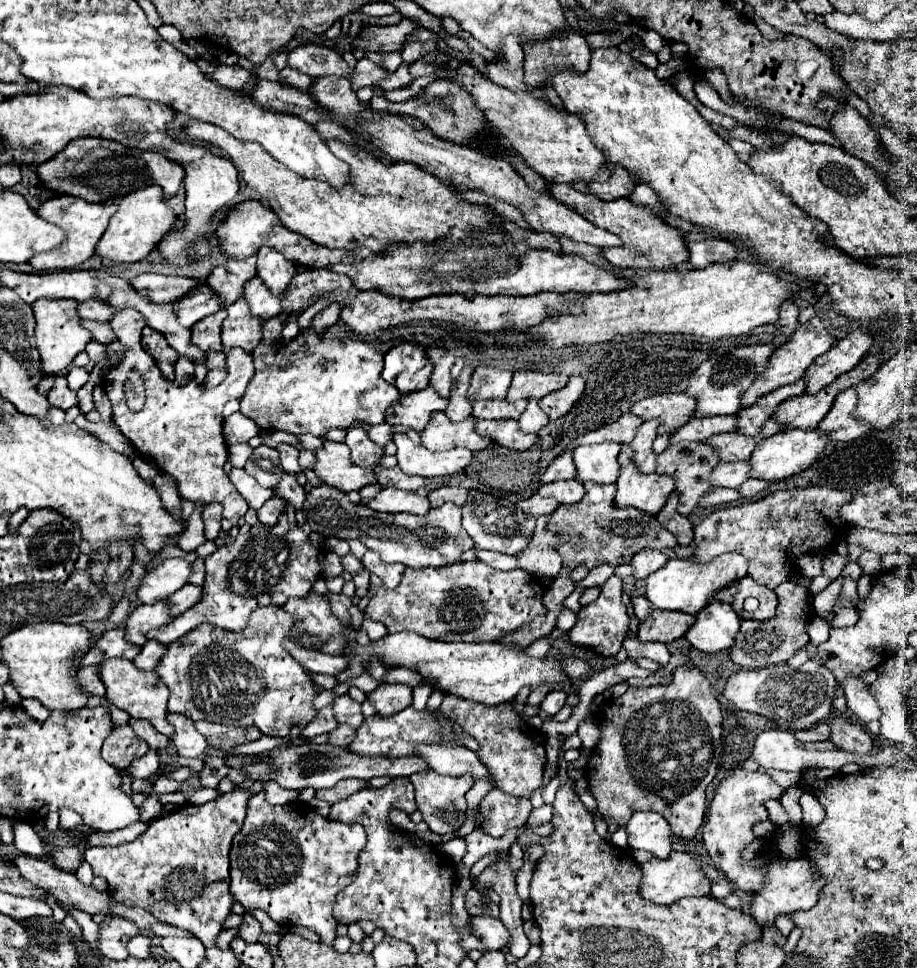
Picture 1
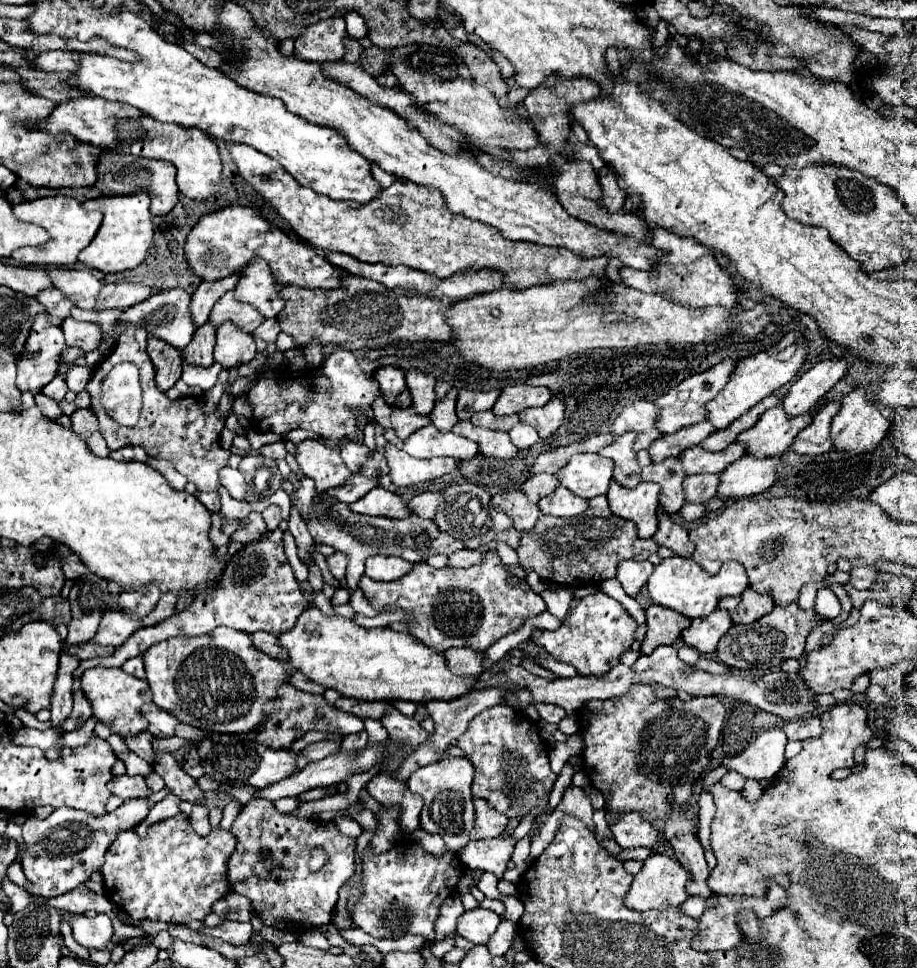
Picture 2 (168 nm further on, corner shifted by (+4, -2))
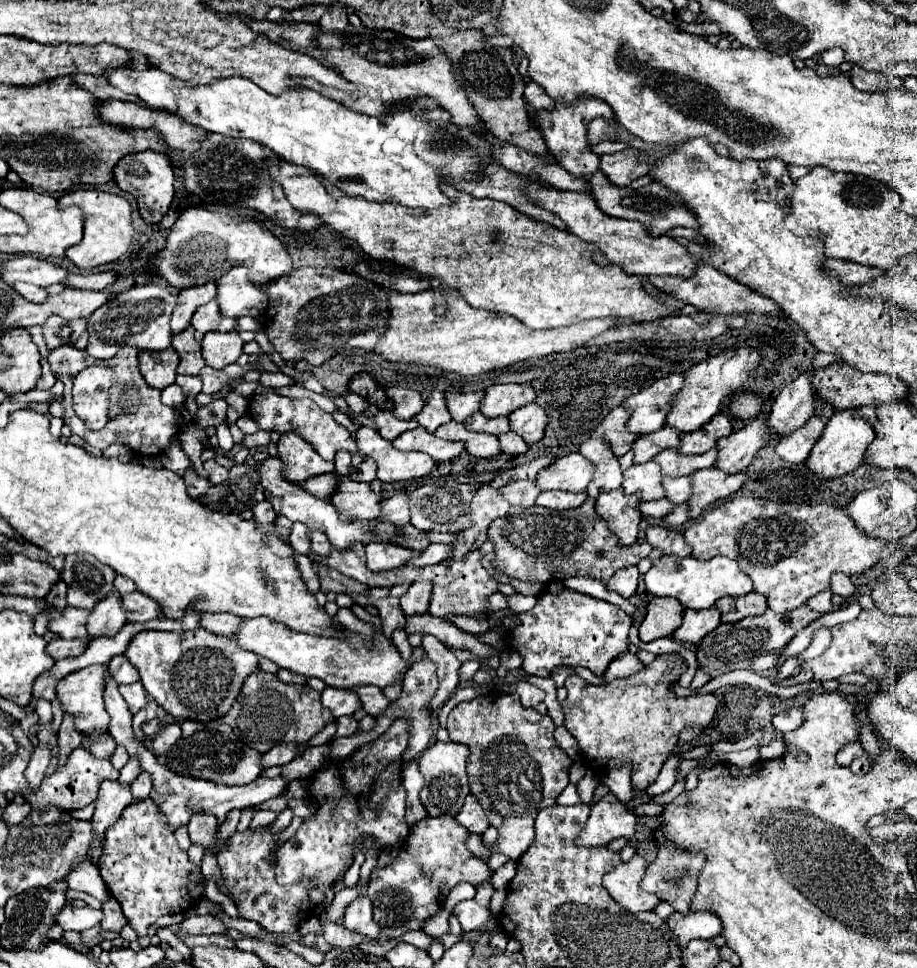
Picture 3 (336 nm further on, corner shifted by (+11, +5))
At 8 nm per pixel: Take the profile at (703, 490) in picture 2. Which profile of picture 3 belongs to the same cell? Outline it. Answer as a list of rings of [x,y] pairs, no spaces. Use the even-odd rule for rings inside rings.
[[[664,476],[662,478],[662,486],[666,490],[666,498],[672,504],[682,504],[690,496],[690,476],[680,476],[680,478]]]

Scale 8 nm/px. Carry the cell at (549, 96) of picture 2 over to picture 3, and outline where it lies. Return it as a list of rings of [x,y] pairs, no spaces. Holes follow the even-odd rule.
[[[578,98],[574,104],[564,104],[564,102],[556,102],[556,108],[552,112],[538,112],[536,114],[536,124],[546,140],[546,146],[550,148],[550,152],[554,154],[556,162],[562,164],[570,174],[586,178],[590,176],[590,172],[598,170],[598,160],[600,156],[590,152],[592,144],[588,140],[588,122],[592,122],[594,118],[604,118],[608,122],[614,122],[614,112],[612,108],[596,98]]]

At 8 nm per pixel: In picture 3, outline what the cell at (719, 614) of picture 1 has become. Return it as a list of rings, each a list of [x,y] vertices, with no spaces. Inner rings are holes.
[[[716,606],[706,610],[686,610],[684,622],[680,624],[680,628],[674,630],[672,638],[684,644],[696,644],[706,634],[710,634],[718,624],[720,624],[720,612]]]

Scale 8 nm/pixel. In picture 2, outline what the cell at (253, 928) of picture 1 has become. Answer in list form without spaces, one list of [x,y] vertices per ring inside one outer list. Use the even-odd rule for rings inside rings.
[[[225,921],[219,927],[207,927],[203,933],[219,937],[231,945],[245,945],[251,939],[251,923],[239,921]]]

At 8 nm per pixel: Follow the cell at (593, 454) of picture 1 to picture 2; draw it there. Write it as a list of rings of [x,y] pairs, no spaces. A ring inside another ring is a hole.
[[[577,453],[559,471],[559,479],[571,493],[591,499],[607,493],[613,479],[613,461],[599,453]]]

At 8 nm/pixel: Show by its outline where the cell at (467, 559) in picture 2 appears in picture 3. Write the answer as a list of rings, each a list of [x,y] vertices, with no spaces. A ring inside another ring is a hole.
[[[430,544],[420,556],[416,556],[414,560],[410,560],[410,566],[430,566],[436,562],[446,560],[450,548],[446,544]]]

